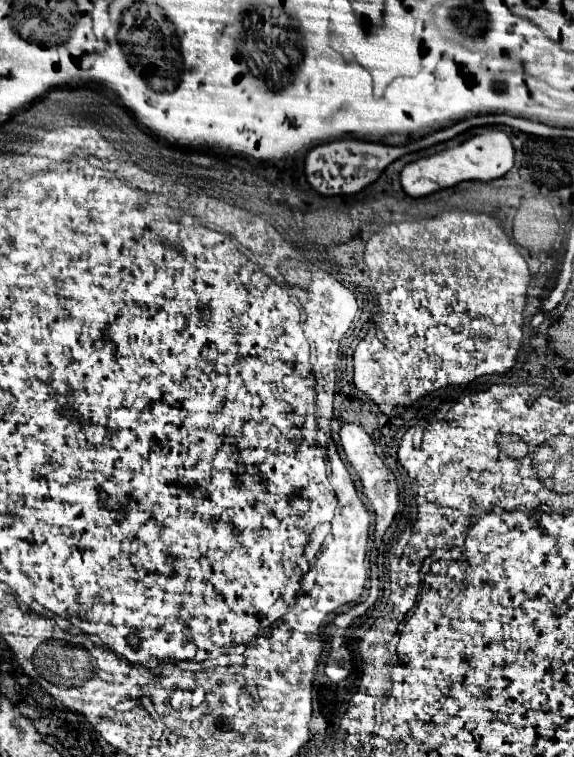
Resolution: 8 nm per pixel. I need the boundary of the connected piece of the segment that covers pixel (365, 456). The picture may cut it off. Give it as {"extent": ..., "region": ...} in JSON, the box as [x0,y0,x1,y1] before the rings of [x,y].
{"extent":[339,424,399,544],"region":[[[343,424],[343,428],[339,430],[341,436],[341,446],[343,452],[347,456],[347,460],[351,462],[351,466],[355,468],[355,472],[359,474],[361,482],[363,482],[363,492],[375,512],[375,544],[381,542],[381,536],[385,534],[385,530],[389,528],[389,524],[393,522],[397,508],[399,508],[399,486],[397,486],[397,478],[395,474],[383,464],[383,460],[375,454],[375,446],[373,446],[373,438],[365,432],[365,428],[361,424]]]}

